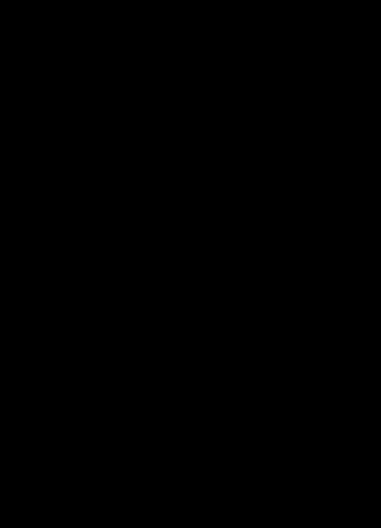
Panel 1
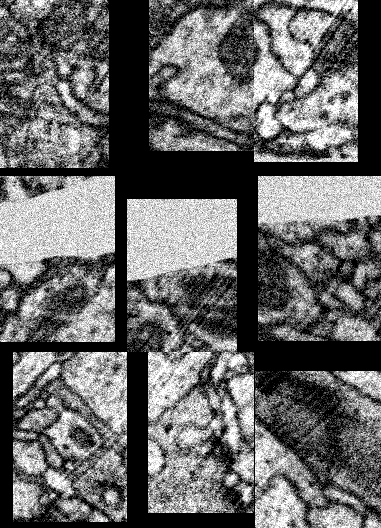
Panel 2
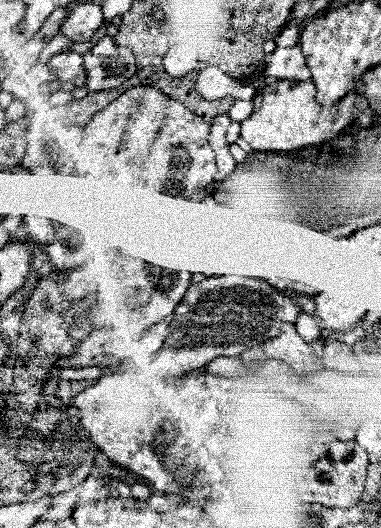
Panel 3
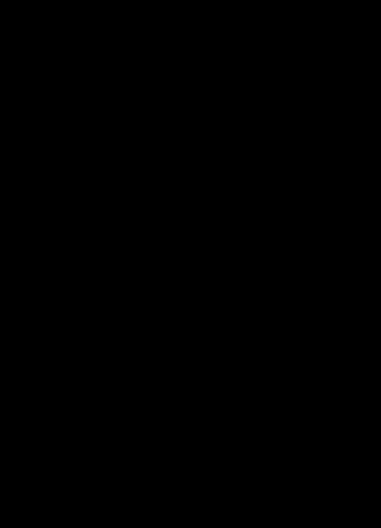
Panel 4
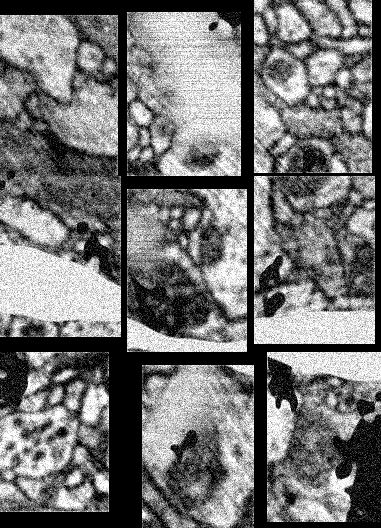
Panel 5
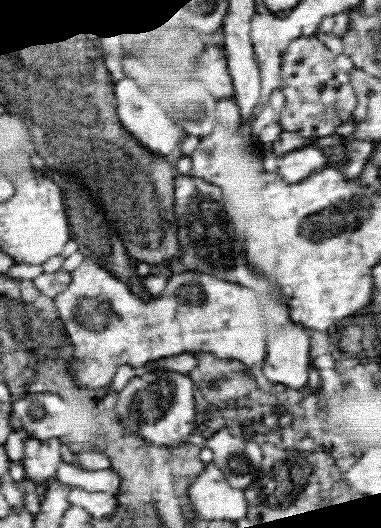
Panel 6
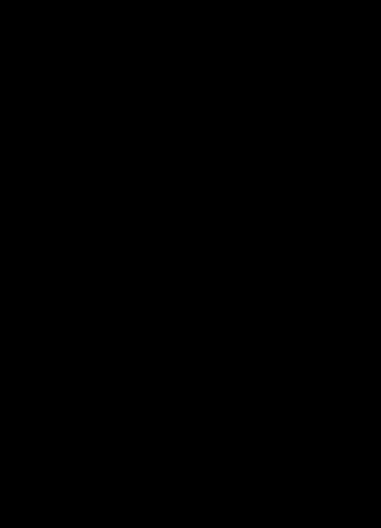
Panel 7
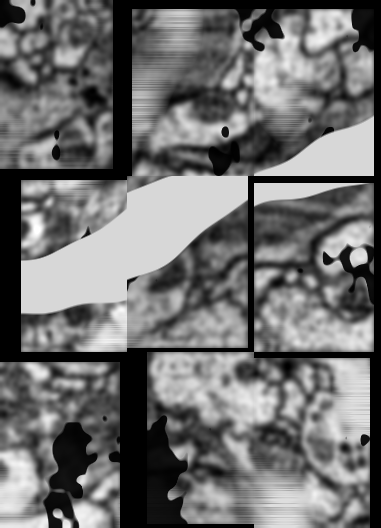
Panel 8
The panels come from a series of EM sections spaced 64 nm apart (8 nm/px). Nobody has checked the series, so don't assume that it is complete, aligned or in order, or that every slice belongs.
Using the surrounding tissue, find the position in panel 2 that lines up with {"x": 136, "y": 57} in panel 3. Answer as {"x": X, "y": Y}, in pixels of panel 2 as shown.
{"x": 96, "y": 449}

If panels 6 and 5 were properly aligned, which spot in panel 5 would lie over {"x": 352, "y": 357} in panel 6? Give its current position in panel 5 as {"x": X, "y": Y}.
{"x": 332, "y": 422}

